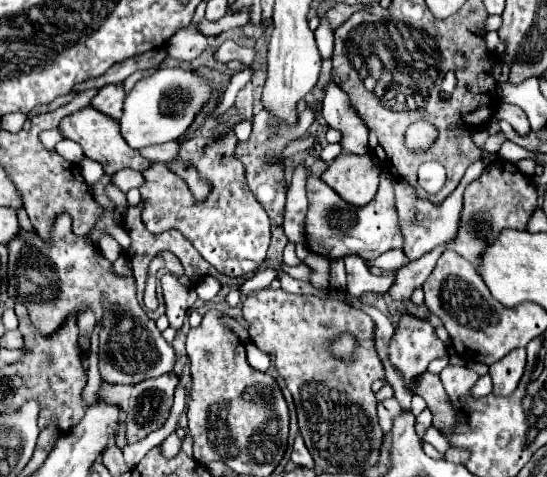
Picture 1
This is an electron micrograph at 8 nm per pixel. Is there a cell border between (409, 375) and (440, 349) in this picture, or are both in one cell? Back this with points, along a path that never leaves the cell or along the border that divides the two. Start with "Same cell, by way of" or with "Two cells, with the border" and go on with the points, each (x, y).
Same cell, by way of (422, 363)

